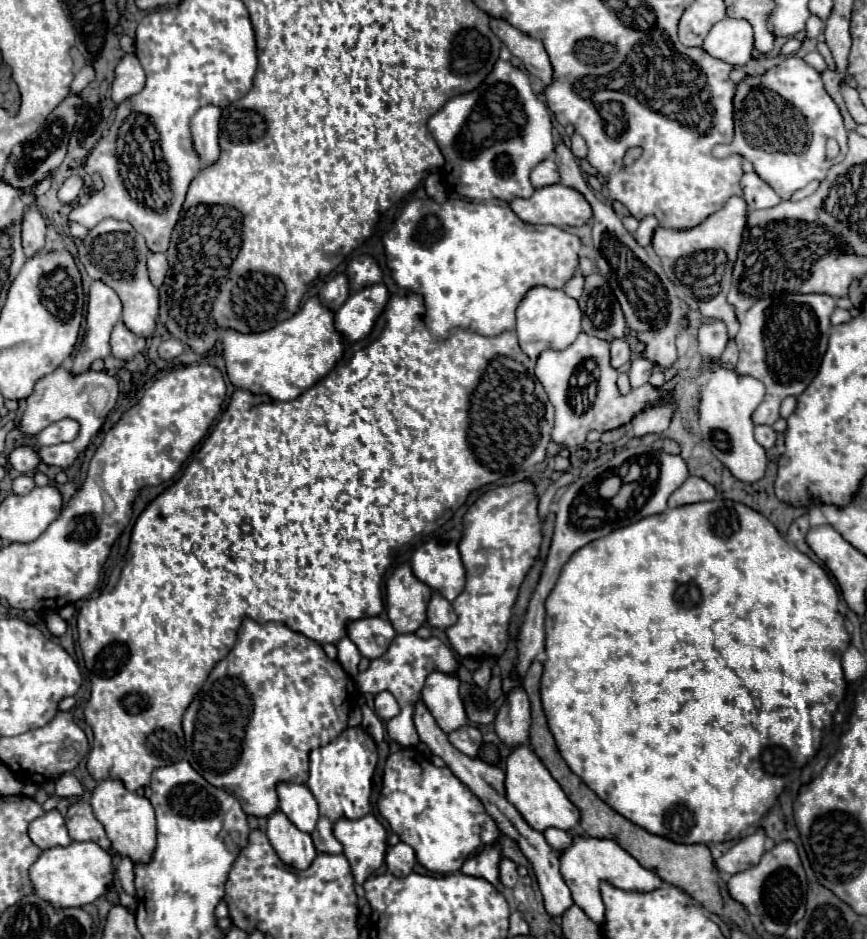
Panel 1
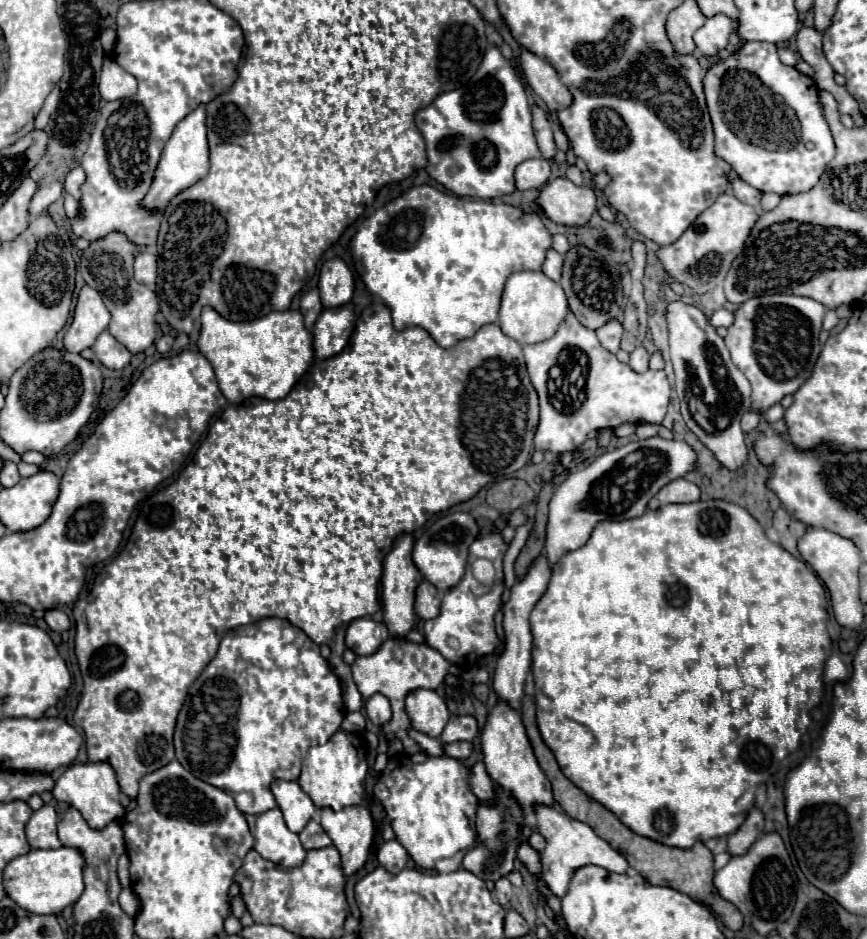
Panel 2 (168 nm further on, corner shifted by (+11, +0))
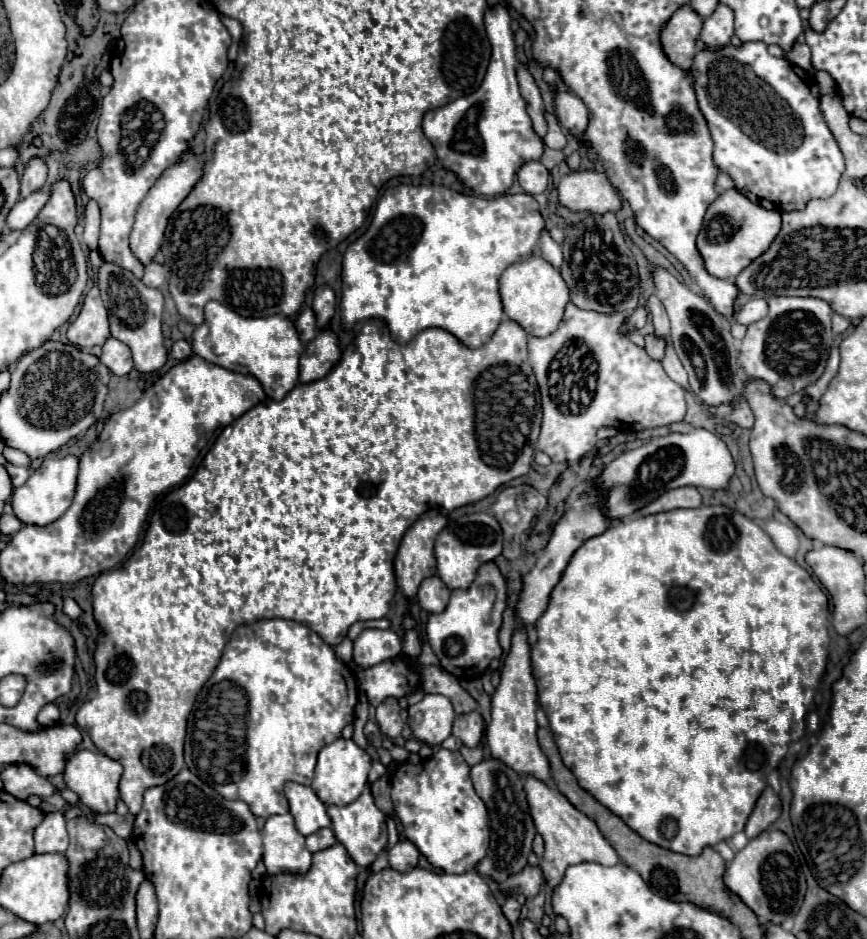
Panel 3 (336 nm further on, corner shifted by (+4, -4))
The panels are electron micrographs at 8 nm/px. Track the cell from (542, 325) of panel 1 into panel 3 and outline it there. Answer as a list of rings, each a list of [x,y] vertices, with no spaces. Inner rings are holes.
[[[533,254],[523,262],[511,264],[499,278],[499,292],[501,292],[505,314],[513,322],[517,322],[529,336],[535,338],[545,338],[553,334],[559,322],[563,320],[565,306],[569,304],[569,290],[559,270],[555,270],[539,254]]]

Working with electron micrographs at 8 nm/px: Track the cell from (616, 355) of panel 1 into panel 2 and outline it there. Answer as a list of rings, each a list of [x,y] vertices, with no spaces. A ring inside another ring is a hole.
[[[612,318],[612,322],[606,322],[604,326],[600,326],[600,330],[596,330],[600,344],[602,344],[604,348],[608,348],[610,352],[618,352],[622,332],[624,332],[622,322],[616,320],[616,318]]]

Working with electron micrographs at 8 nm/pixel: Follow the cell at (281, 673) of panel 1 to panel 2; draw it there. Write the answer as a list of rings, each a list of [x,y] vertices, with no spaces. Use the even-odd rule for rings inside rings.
[[[262,618],[254,624],[232,628],[222,638],[214,660],[190,686],[174,732],[176,760],[196,778],[228,792],[240,812],[262,814],[276,808],[270,792],[272,780],[298,780],[308,748],[328,742],[340,728],[344,714],[340,680],[328,660],[322,658],[320,646],[288,620]]]

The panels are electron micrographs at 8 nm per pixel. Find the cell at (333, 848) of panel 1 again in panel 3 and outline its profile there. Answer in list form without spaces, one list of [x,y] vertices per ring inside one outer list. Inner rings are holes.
[[[321,828],[315,834],[307,836],[307,850],[311,850],[311,852],[319,852],[319,850],[331,848],[333,844],[337,844],[337,840],[335,840],[331,828]]]

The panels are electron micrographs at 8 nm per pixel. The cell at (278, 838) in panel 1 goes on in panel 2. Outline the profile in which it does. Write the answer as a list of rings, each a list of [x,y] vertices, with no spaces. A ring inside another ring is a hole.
[[[272,808],[258,816],[254,838],[256,838],[254,850],[264,860],[270,860],[284,868],[294,868],[304,862],[306,850],[300,844],[298,834],[288,830],[282,812],[278,808]]]

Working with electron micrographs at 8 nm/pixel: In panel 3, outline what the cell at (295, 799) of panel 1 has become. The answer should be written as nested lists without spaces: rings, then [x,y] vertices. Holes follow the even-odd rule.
[[[287,782],[285,796],[289,800],[289,812],[295,818],[295,826],[303,836],[317,832],[319,828],[331,826],[331,820],[325,812],[325,804],[317,798],[317,794],[309,786]]]

